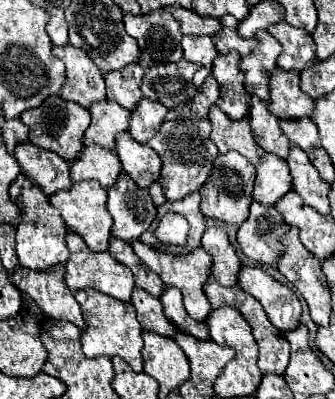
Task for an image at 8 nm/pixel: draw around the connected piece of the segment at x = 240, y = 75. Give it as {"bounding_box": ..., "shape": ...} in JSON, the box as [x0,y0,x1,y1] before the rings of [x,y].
{"bounding_box":[212,50,250,120],"shape":[[[236,50],[228,54],[220,54],[212,66],[212,76],[220,84],[220,98],[216,106],[230,118],[242,120],[250,108],[250,94],[244,88],[244,70],[238,66],[240,54]]]}

